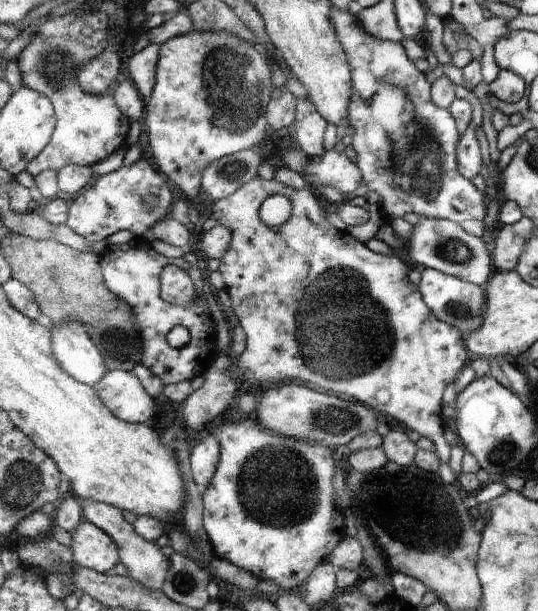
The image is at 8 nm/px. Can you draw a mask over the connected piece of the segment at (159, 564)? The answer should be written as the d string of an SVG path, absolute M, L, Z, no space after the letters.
M83 502L82 518L100 527L102 531L105 531L105 534L108 534L116 542L119 547L120 562L127 567L129 577L136 579L137 582L144 584L147 588L161 591L169 568L168 558L161 553L156 542L149 542L134 531L134 527L125 520L122 511L116 506L105 503Z

